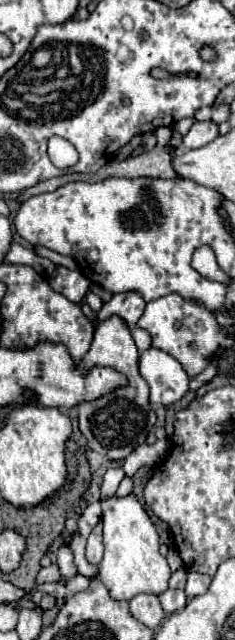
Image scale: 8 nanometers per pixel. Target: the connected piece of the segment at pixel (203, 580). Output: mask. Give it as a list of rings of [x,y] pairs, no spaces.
[[[188,573],[188,583],[186,583],[186,595],[192,599],[196,595],[204,595],[208,591],[210,585],[210,577],[208,575],[200,575],[200,573]]]

